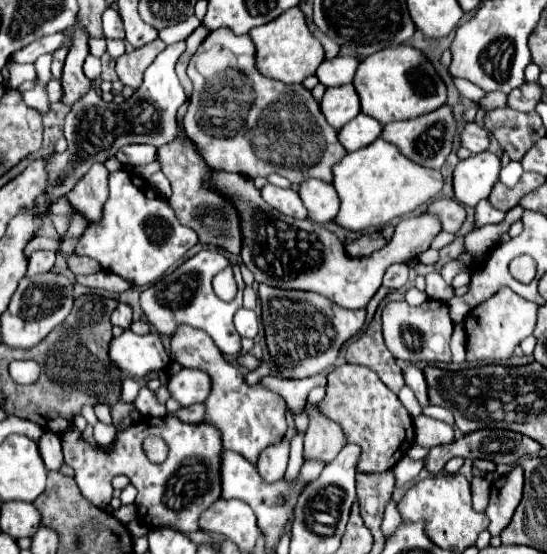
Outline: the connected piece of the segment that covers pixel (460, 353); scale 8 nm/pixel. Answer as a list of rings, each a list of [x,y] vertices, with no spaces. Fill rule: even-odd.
[[[464,321],[455,324],[453,334],[450,341],[450,349],[452,353],[452,361],[455,363],[460,363],[466,360],[466,335],[464,327]]]

